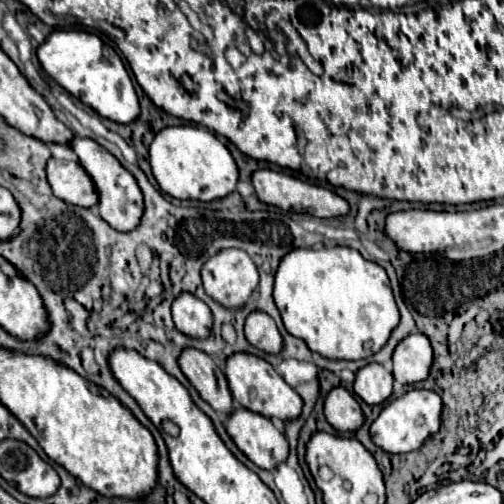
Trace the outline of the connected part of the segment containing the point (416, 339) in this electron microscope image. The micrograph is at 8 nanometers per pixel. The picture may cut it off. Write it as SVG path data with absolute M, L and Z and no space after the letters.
M418 329L412 331L392 355L394 363L394 379L402 385L416 383L428 377L430 365L432 365L432 347L426 335L422 335Z

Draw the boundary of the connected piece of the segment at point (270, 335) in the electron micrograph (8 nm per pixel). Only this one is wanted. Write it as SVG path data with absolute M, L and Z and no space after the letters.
M252 311L244 323L246 339L264 353L280 353L282 335L278 333L276 323L264 311Z

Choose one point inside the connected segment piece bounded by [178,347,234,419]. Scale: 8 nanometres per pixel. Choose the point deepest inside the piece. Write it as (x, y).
(209, 381)

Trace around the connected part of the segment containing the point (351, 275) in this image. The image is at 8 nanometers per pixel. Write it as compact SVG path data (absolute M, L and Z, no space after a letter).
M322 247L322 249L294 249L282 257L274 279L274 303L282 315L284 327L290 335L302 339L310 351L326 359L366 359L372 357L388 341L392 329L400 321L400 313L390 289L386 271L364 259L350 247Z

